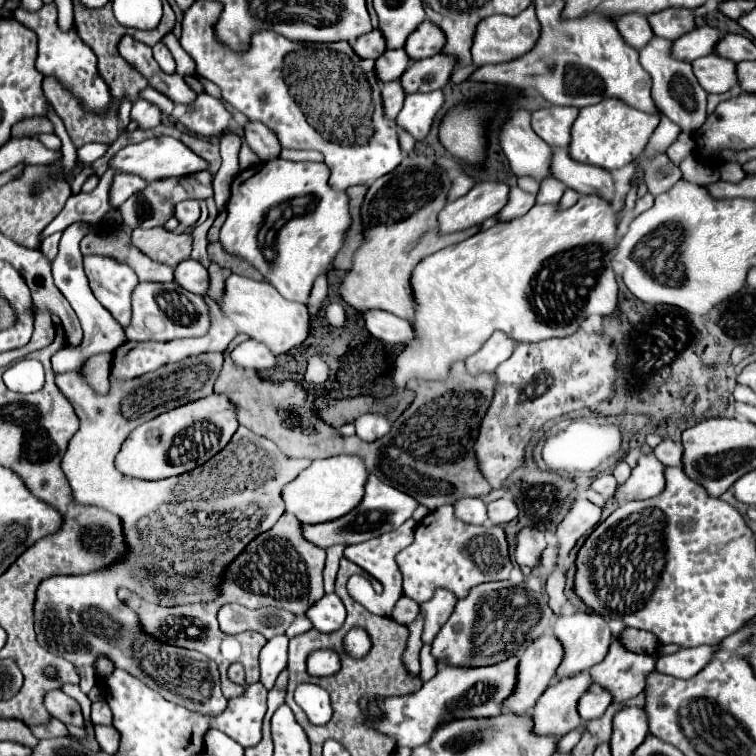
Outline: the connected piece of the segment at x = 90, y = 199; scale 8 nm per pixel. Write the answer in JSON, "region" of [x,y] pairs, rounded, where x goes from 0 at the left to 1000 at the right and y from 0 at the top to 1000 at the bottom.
{"region":[[[142,224],[128,245],[126,253],[120,255],[104,255],[104,258],[97,258],[83,279],[57,303],[54,308],[54,319],[62,316],[65,311],[75,308],[75,306],[83,306],[89,298],[99,295],[99,292],[134,292],[136,284],[142,279],[147,279],[147,274],[142,271],[142,255],[144,255],[144,247],[147,247],[147,234],[152,231],[152,226]]]}

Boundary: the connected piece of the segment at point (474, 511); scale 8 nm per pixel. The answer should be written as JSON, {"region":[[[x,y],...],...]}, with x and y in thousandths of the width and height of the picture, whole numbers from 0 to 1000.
{"region":[[[612,657],[599,665],[602,671],[602,684],[610,687],[612,692],[626,692],[626,694],[647,694],[644,684],[644,671],[636,660],[628,657]]]}

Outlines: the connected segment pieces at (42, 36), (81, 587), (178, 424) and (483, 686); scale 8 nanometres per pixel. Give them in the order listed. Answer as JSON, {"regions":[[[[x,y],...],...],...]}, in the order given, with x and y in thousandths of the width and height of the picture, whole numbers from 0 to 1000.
{"regions":[[[[73,4],[57,7],[52,15],[38,17],[30,12],[20,12],[17,22],[25,25],[30,33],[41,36],[52,49],[52,73],[49,73],[46,87],[52,97],[60,102],[73,102],[102,134],[115,149],[139,152],[149,142],[149,126],[139,104],[128,94],[128,75],[126,70],[102,49],[99,38],[81,41],[75,33],[75,12]]],[[[136,753],[110,758],[110,761],[70,761],[62,763],[52,771],[49,787],[46,787],[46,837],[49,848],[67,864],[94,874],[99,885],[104,888],[104,909],[115,919],[128,898],[123,890],[123,874],[128,866],[142,866],[147,869],[149,877],[168,882],[168,888],[176,896],[184,896],[192,906],[213,917],[221,927],[229,927],[234,933],[242,933],[247,938],[258,938],[263,943],[292,943],[300,935],[300,925],[292,917],[290,909],[290,888],[284,874],[271,869],[269,864],[261,861],[237,861],[231,853],[218,853],[210,851],[200,843],[189,843],[189,835],[184,829],[184,819],[168,800],[157,800],[155,792],[155,779],[157,779],[157,763],[136,763]]],[[[276,522],[271,528],[239,536],[221,544],[189,562],[184,562],[160,589],[152,604],[152,618],[168,631],[181,631],[192,636],[208,636],[221,631],[234,631],[239,626],[255,623],[258,618],[274,612],[287,602],[313,570],[311,538],[298,522]]],[[[676,869],[649,882],[628,882],[628,885],[586,882],[573,898],[567,898],[549,917],[538,917],[530,922],[499,922],[496,933],[504,940],[504,948],[488,946],[491,927],[485,922],[478,922],[475,938],[485,948],[485,956],[493,967],[522,978],[525,988],[549,991],[554,985],[567,983],[578,962],[583,962],[583,956],[597,956],[620,948],[644,951],[663,943],[660,933],[681,906],[681,880],[684,880],[684,869]]]]}

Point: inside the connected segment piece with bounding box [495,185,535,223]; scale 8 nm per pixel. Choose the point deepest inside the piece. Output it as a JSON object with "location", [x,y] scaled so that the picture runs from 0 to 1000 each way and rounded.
{"location":[685,269]}

